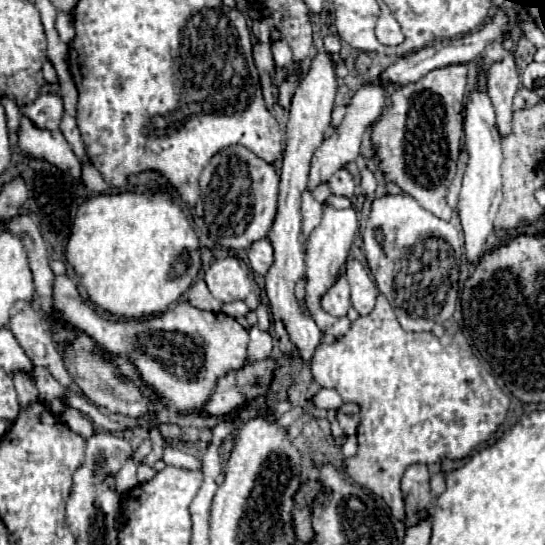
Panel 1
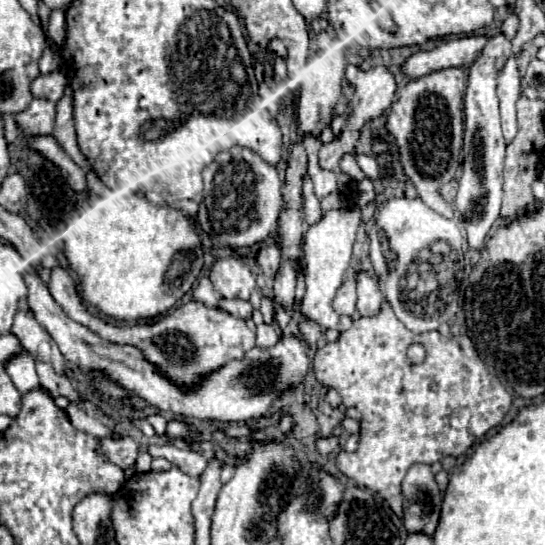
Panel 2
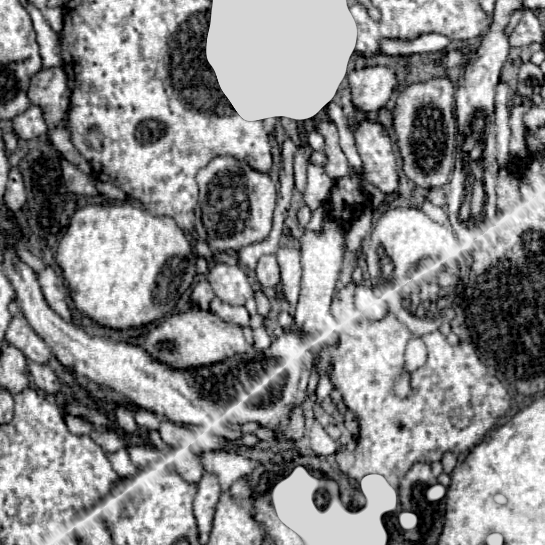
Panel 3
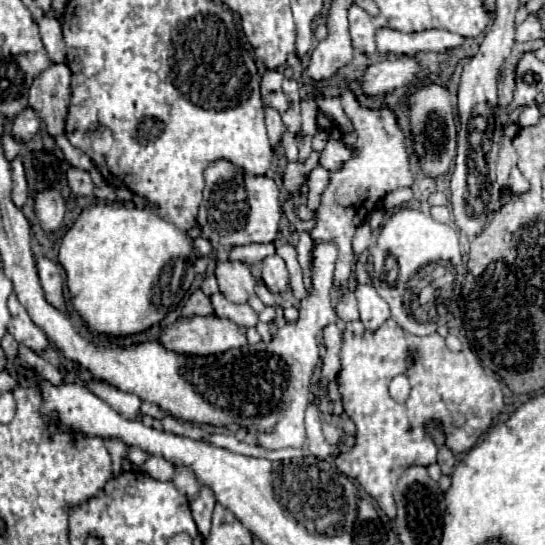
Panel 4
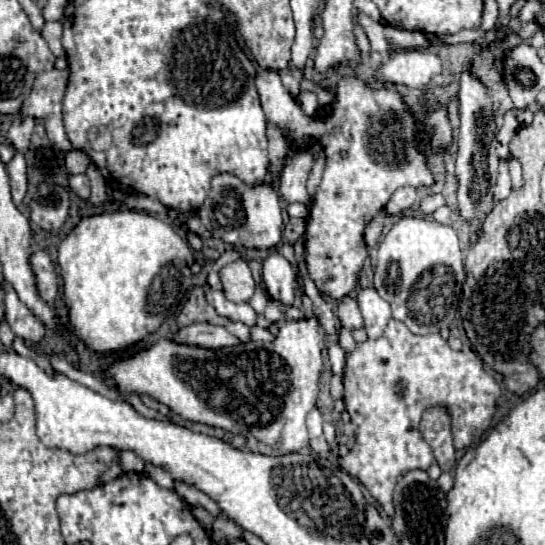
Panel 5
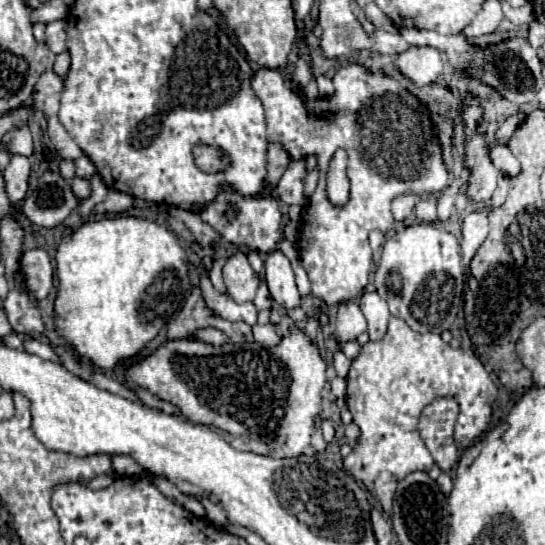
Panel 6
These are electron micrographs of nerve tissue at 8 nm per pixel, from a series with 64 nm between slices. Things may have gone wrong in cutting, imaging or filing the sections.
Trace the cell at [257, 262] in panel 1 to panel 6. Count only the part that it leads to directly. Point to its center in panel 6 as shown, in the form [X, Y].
[279, 275]

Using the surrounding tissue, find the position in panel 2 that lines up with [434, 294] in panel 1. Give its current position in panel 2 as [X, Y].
[437, 292]

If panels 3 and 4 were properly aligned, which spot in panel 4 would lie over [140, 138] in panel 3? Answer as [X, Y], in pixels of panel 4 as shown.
[143, 136]

